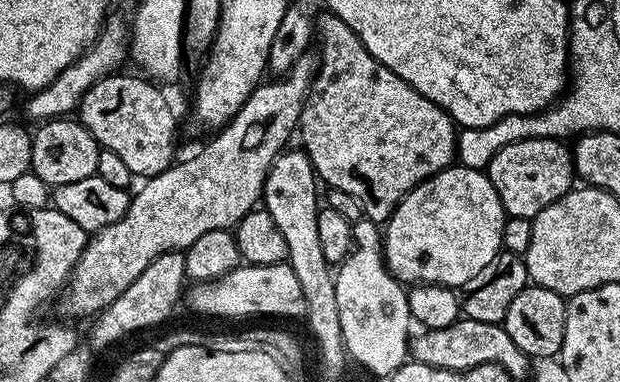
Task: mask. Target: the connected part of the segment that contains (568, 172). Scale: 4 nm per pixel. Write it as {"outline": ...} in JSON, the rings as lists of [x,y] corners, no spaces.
{"outline":[[[534,137],[509,143],[486,167],[487,178],[493,183],[493,191],[503,204],[507,217],[529,217],[534,219],[549,203],[557,203],[576,184],[575,158],[562,140],[553,137]]]}

